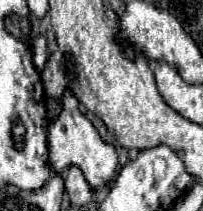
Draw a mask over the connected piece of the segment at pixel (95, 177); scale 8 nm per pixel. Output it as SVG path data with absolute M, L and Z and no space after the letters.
M65 92L65 96L63 96L61 116L49 128L47 144L49 144L49 160L51 160L53 169L59 172L71 165L79 166L93 192L107 186L115 178L115 172L117 172L117 152L115 152L115 148L101 140L95 126L79 112L79 104L69 92Z

